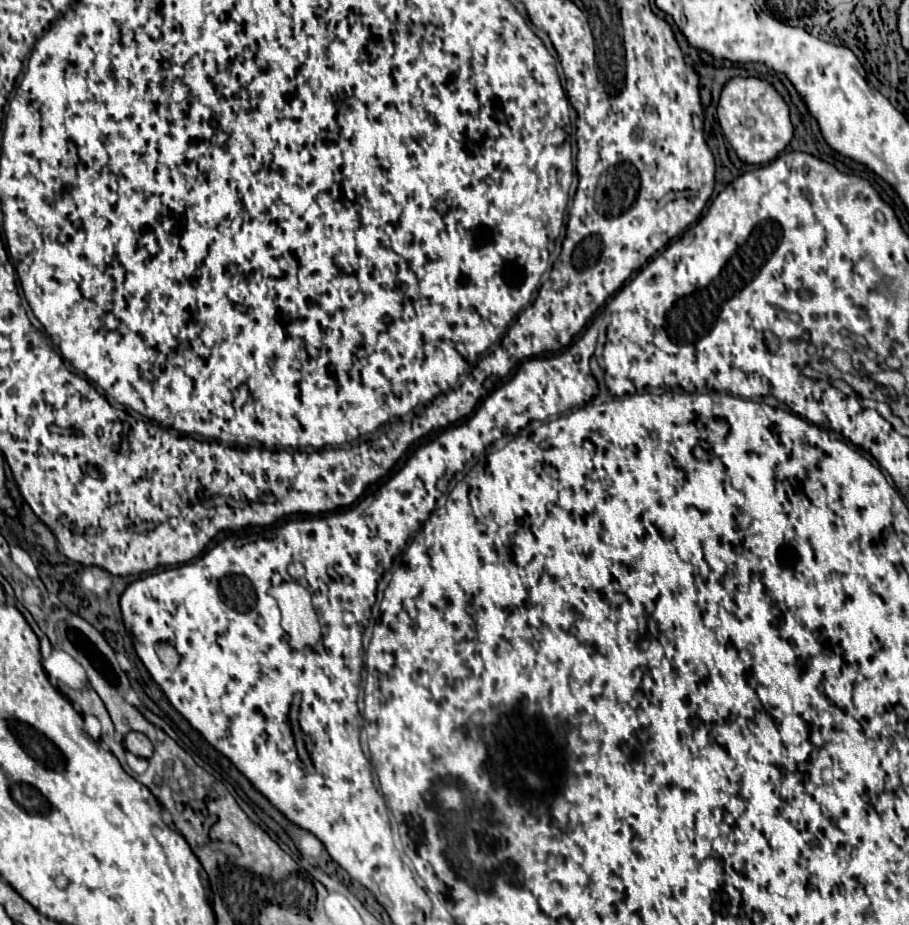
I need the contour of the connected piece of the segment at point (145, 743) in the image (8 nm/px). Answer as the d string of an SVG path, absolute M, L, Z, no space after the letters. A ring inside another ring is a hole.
M131 731L125 735L123 739L127 751L131 751L133 755L137 757L143 757L143 759L149 759L153 755L153 743L147 739L147 735L143 733L137 733L137 731Z

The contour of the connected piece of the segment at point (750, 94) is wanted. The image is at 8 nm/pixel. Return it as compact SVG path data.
M731 77L721 91L717 119L737 157L751 165L771 163L793 138L789 105L771 83L759 77Z

